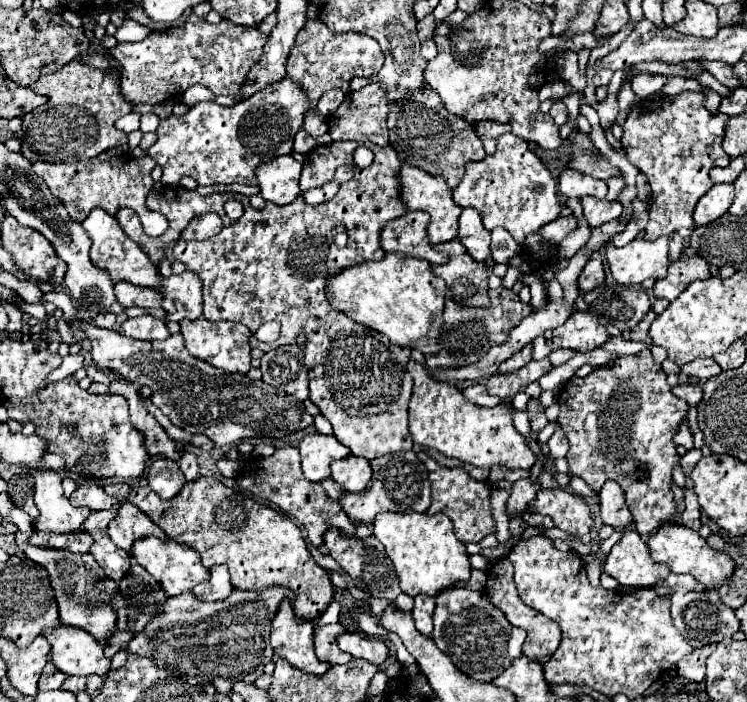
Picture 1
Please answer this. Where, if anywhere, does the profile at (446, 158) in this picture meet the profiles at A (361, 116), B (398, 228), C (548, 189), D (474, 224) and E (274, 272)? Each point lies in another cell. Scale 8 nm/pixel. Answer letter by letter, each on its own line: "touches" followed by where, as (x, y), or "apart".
A: touches (386, 123)
B: apart
C: touches (465, 169)
D: apart
E: touches (396, 153)

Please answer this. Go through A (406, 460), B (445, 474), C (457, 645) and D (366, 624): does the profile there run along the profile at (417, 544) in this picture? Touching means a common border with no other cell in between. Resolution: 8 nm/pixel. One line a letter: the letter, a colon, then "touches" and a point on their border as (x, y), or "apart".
A: touches (396, 513)
B: touches (451, 522)
C: touches (445, 589)
D: apart

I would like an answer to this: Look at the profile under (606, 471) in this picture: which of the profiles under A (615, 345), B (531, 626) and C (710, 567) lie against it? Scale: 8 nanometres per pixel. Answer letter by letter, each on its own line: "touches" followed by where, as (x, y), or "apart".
A: touches (632, 354)
B: apart
C: touches (657, 527)

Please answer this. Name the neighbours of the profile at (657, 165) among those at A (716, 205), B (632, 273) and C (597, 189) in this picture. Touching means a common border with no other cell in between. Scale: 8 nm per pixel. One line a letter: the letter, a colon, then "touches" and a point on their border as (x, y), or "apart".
A: touches (696, 204)
B: touches (667, 244)
C: apart

